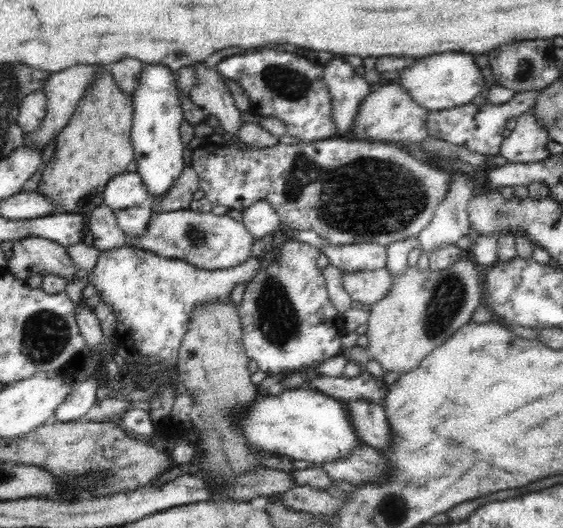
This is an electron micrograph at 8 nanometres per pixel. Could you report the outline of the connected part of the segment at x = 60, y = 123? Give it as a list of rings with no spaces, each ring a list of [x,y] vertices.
[[[76,64],[75,66],[67,67],[67,70],[50,74],[50,78],[47,80],[47,83],[45,83],[43,90],[47,97],[47,114],[45,114],[45,118],[41,120],[41,126],[39,126],[35,132],[24,134],[24,144],[44,149],[50,140],[56,138],[61,130],[63,130],[63,127],[69,122],[71,116],[73,116],[75,108],[77,108],[79,100],[83,98],[83,94],[87,92],[89,84],[96,80],[101,70],[101,65]]]

